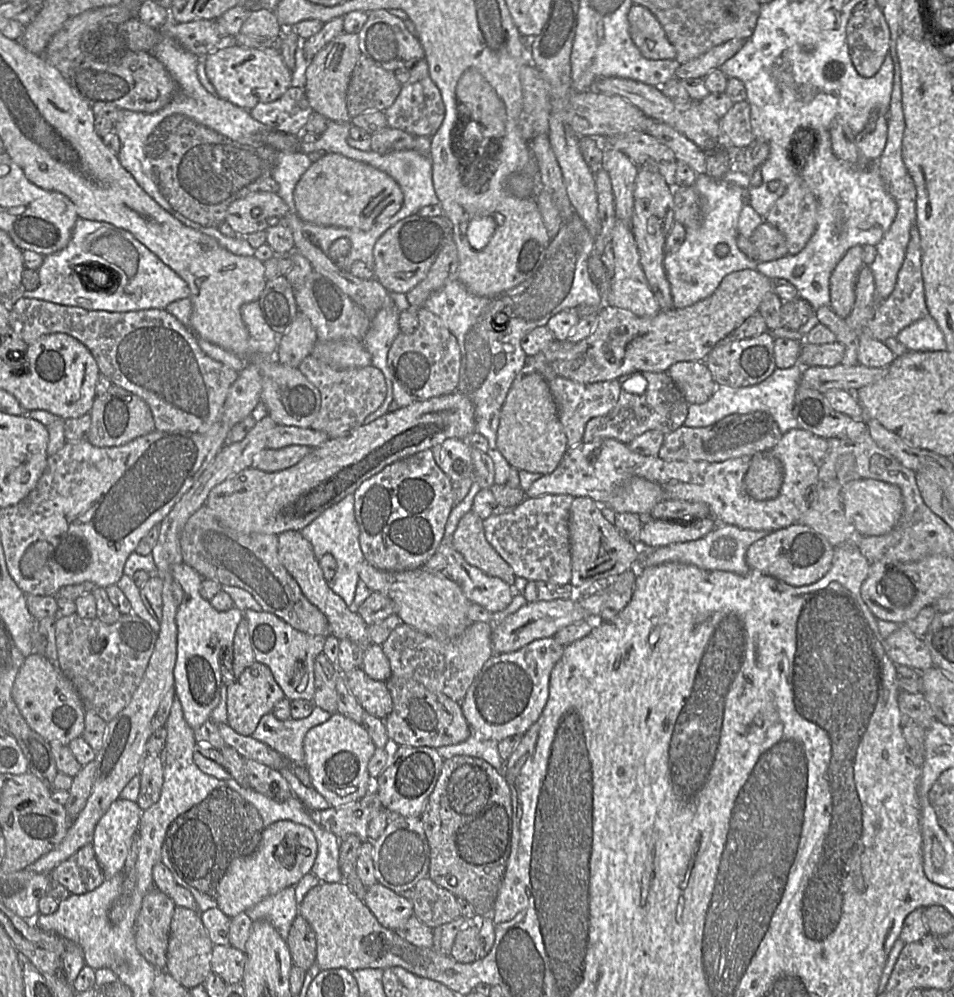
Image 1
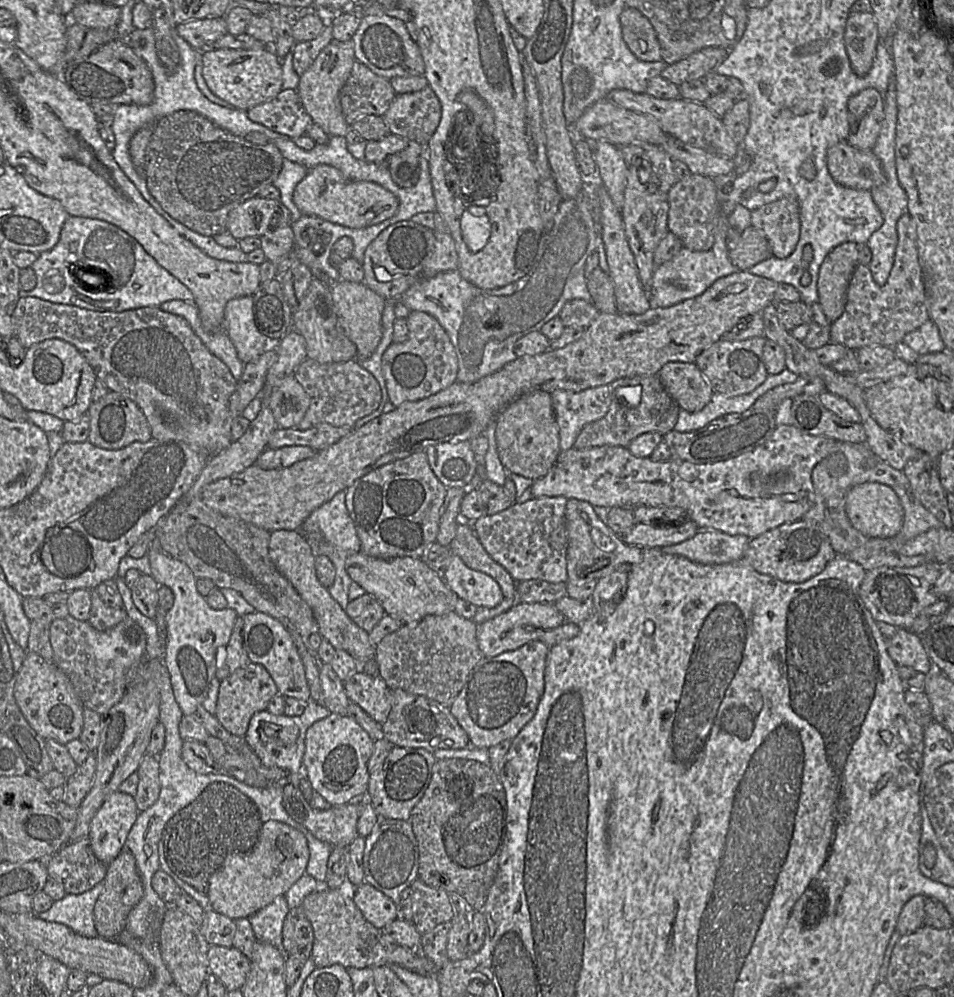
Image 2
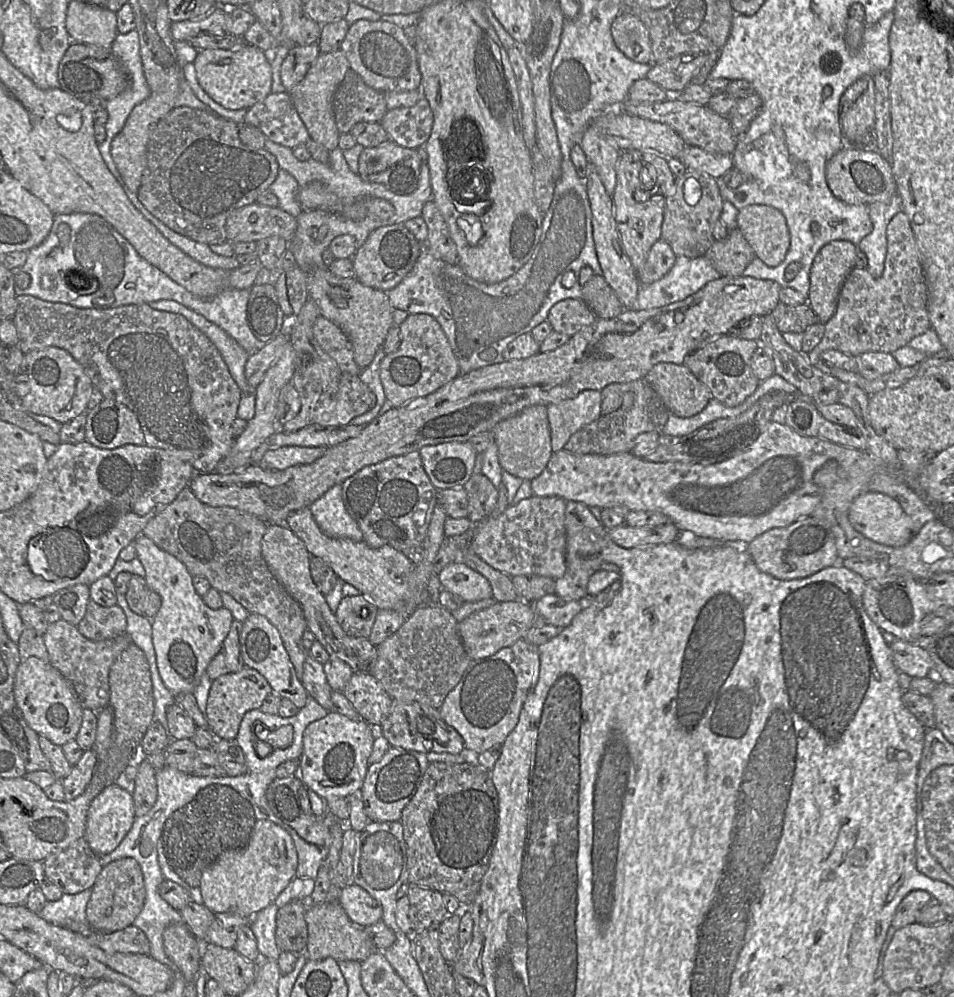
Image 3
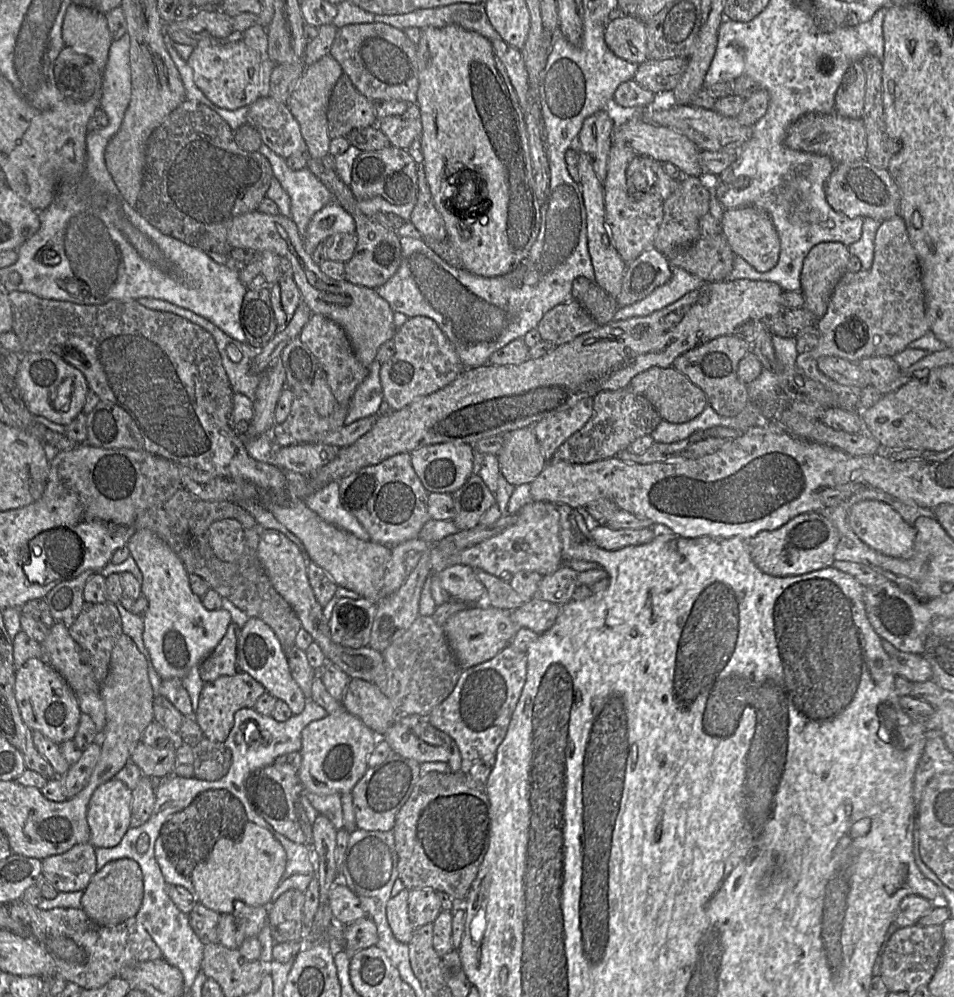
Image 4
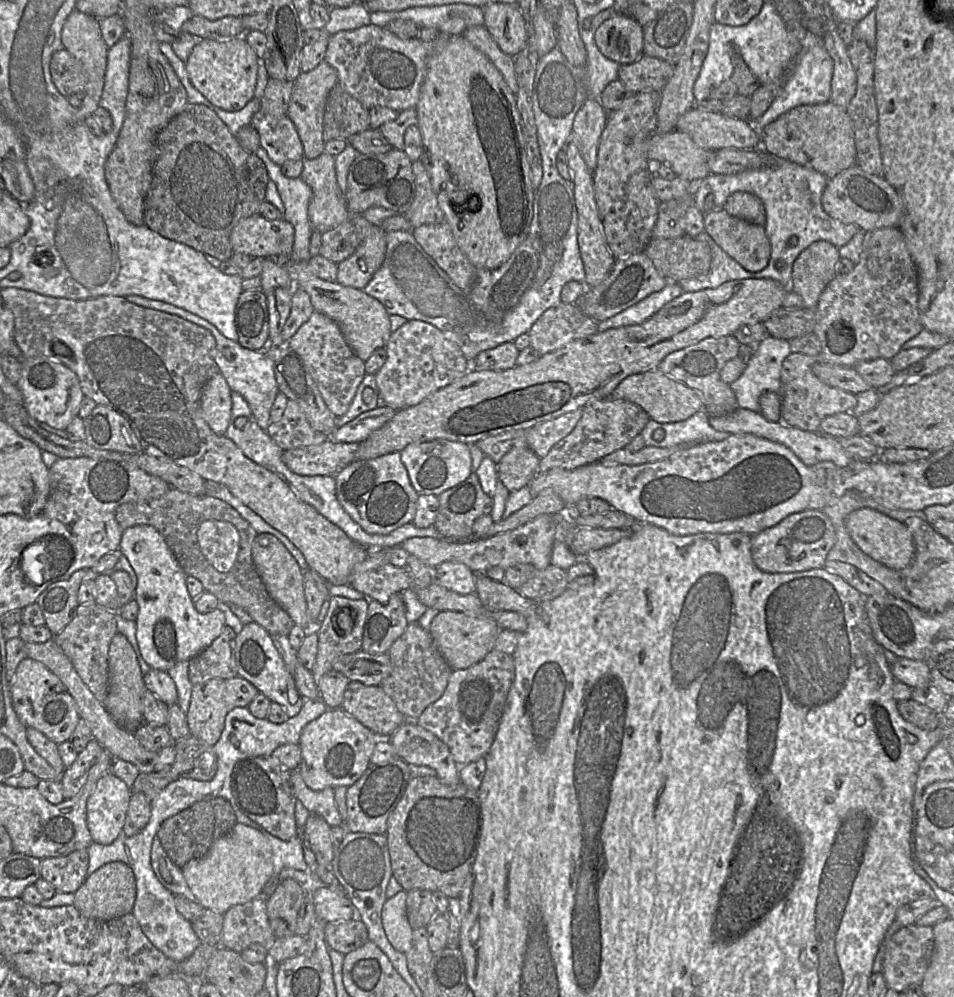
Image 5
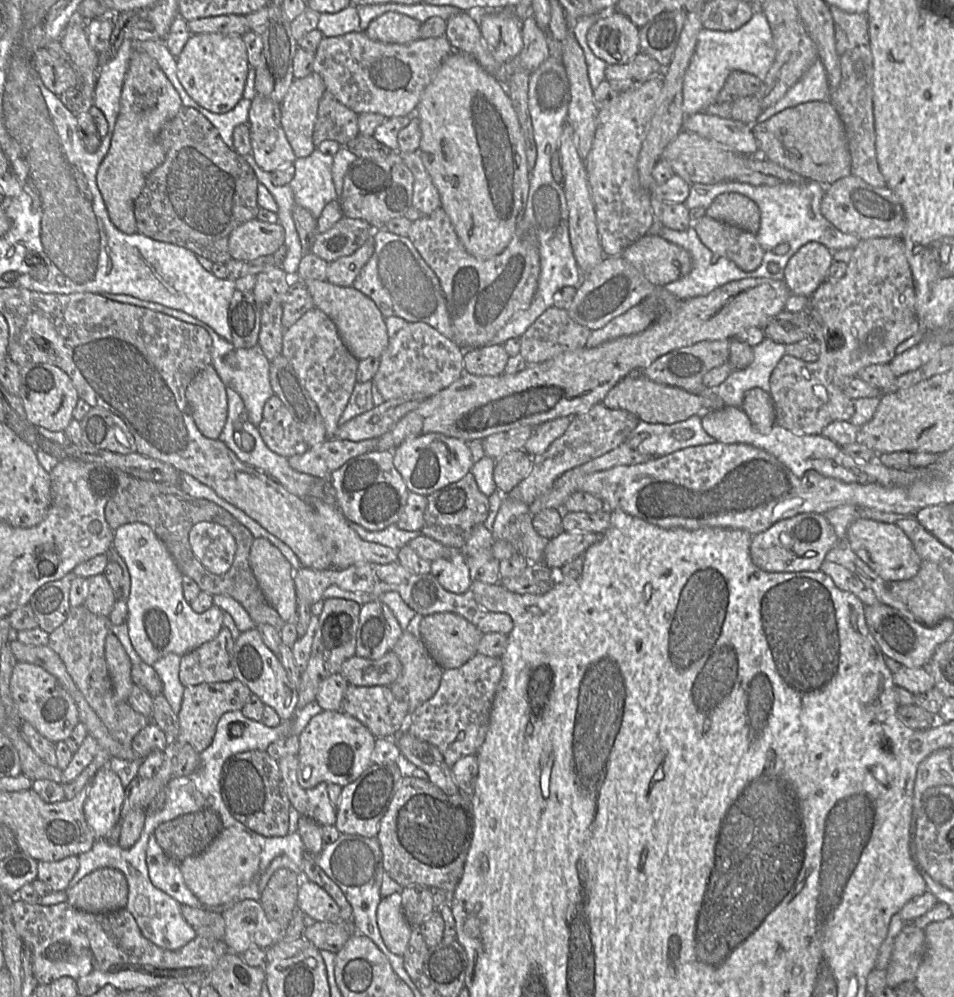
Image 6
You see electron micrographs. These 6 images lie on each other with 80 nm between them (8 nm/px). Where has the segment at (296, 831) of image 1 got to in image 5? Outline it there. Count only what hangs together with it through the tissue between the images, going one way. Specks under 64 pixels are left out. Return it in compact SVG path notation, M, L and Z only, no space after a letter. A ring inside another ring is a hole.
M238 823L218 838L203 857L189 861L181 871L195 901L224 915L232 906L259 897L273 875L273 868L272 848L267 839L257 829Z

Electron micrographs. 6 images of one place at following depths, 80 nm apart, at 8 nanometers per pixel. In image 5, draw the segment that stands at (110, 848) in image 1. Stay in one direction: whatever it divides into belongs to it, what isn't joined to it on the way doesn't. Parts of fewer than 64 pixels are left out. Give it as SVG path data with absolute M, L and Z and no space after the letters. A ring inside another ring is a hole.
M112 772L100 778L86 804L92 842L111 844L122 832L131 789Z

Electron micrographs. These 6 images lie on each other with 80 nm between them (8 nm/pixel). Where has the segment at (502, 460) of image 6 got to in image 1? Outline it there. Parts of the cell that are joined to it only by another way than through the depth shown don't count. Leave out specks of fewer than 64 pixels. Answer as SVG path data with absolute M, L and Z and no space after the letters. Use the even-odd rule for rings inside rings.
M521 371L512 382L501 407L496 446L509 465L518 471L548 475L561 462L568 449L567 437L548 383L541 374Z

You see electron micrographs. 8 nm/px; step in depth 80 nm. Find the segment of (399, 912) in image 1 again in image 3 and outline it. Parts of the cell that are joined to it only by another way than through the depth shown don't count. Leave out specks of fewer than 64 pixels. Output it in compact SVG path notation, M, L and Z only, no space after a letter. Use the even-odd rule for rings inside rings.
M356 884L342 887L337 901L354 923L370 926L382 919L380 903Z

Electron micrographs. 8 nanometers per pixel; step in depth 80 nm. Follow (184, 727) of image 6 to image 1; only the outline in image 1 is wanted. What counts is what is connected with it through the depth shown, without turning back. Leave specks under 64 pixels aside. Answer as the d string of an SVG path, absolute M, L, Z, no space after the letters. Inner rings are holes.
M256 662L247 667L233 682L224 686L227 705L227 723L243 736L253 734L261 717L271 713L275 704L285 697L268 666Z

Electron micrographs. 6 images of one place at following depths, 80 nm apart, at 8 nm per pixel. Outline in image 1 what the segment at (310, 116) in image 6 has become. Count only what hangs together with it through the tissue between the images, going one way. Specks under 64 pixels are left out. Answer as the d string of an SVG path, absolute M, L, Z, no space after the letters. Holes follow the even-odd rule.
M340 33L324 46L310 61L305 71L304 91L313 112L326 117L328 121L350 122L346 95L354 67L360 58L358 34Z

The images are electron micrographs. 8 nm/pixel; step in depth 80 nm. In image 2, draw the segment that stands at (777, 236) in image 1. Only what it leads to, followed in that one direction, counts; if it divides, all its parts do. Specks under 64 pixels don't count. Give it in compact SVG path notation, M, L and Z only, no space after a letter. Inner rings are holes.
M752 226L741 232L738 243L729 249L728 255L739 271L747 271L759 262L773 257L765 233Z

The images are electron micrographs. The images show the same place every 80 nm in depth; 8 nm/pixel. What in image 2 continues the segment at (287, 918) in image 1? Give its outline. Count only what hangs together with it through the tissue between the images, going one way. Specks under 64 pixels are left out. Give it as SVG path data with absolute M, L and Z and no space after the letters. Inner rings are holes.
M284 895L248 917L257 941L283 949L282 928L290 908Z

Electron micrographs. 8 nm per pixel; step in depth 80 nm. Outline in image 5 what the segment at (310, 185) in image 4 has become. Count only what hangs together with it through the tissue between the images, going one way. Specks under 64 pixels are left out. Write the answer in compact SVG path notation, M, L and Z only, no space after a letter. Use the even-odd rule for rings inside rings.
M259 147L255 154L264 162L270 180L277 186L285 206L283 219L294 227L294 245L290 259L293 262L308 262L311 257L310 237L313 232L308 215L312 190L300 177L288 178L284 176L281 172L281 166L274 163L262 147Z

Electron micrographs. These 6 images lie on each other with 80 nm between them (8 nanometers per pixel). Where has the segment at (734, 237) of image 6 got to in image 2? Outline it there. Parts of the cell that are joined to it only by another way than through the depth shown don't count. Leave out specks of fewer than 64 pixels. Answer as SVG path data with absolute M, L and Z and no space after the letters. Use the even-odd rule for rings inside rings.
M787 196L751 211L751 226L762 230L772 255L787 258L800 237L800 208L796 196Z

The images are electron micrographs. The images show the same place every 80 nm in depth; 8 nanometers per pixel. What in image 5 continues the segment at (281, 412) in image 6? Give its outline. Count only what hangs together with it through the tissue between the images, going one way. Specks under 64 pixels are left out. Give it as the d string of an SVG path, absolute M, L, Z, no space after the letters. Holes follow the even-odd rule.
M291 400L288 401L282 418L271 423L266 431L283 451L318 445L331 435L313 429L299 405Z

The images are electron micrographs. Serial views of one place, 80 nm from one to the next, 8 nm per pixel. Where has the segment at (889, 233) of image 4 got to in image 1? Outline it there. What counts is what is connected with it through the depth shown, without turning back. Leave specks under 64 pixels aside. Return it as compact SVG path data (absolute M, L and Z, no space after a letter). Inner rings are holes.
M914 225L910 231L910 239L906 247L905 257L892 293L886 300L876 304L872 272L868 266L863 266L859 271L855 286L853 309L845 318L845 321L856 332L859 338L872 338L884 342L888 338L895 338L902 329L924 318L927 314L929 313L926 306L921 270L919 233Z

